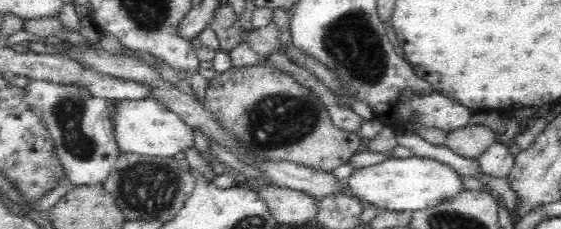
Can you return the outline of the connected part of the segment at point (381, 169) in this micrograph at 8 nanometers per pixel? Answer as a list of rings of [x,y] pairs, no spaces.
[[[410,156],[386,159],[368,167],[354,169],[345,180],[352,196],[387,211],[417,211],[453,199],[463,189],[463,182],[455,170],[437,160]]]

